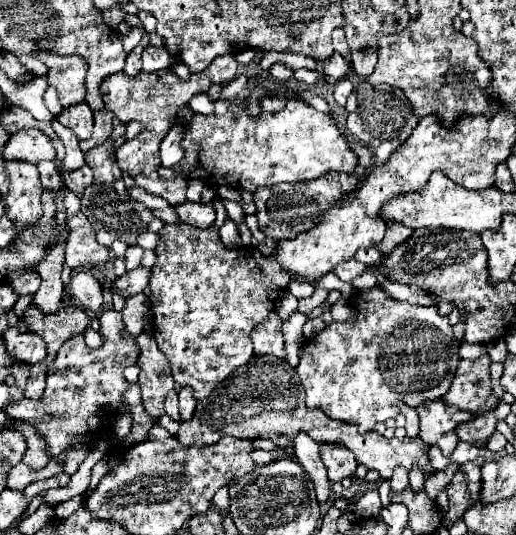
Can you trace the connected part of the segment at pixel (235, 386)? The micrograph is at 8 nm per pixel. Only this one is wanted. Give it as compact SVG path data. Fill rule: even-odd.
M252 358L246 366L234 370L230 378L216 386L216 390L198 402L194 410L194 418L190 422L182 422L178 430L178 440L182 444L192 442L218 442L222 436L236 436L244 440L252 438L268 438L278 448L286 448L294 442L298 432L306 432L318 444L340 444L348 448L358 464L366 468L374 468L382 474L382 478L390 478L396 466L404 466L412 470L416 464L426 472L434 472L430 460L426 456L428 446L418 438L418 414L414 408L404 402L396 404L400 414L406 418L406 432L410 438L386 440L376 432L368 432L362 436L354 424L334 422L318 408L308 408L304 402L304 388L294 368L286 360L280 358ZM416 436L416 438L414 438Z

